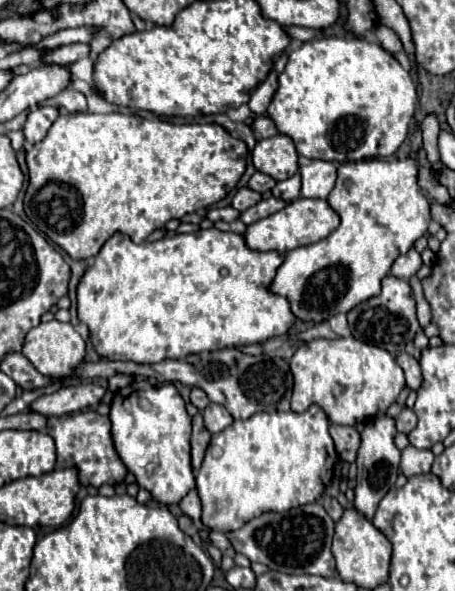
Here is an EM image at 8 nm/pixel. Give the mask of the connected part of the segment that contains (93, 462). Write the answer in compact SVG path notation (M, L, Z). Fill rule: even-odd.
M93 410L75 412L67 416L51 416L47 422L47 434L57 446L57 468L75 468L81 486L119 484L125 478L125 464L115 452L111 438L111 420Z

